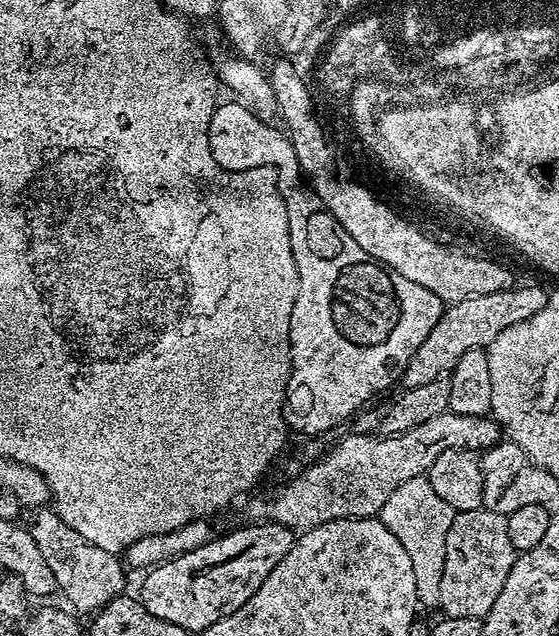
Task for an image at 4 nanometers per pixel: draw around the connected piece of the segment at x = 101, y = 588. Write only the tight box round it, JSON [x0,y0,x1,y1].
[29,509,128,612]

